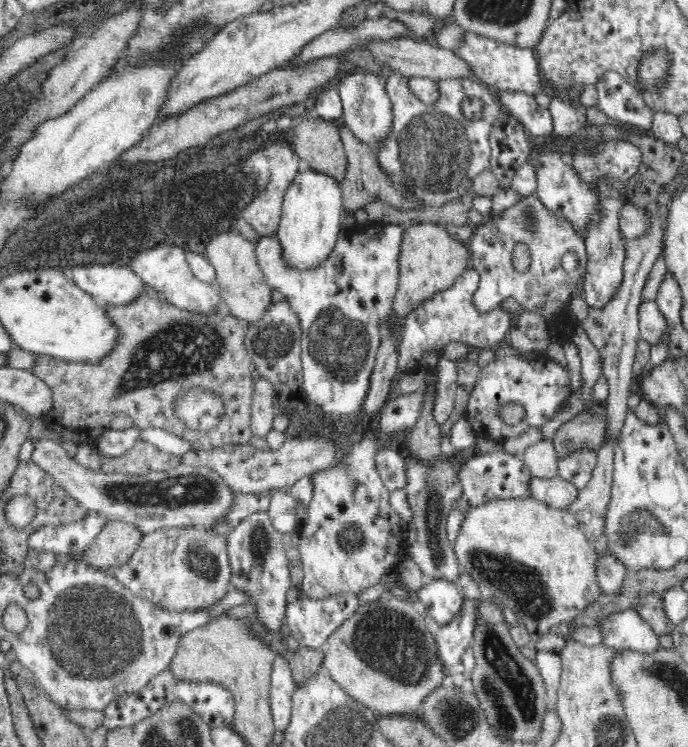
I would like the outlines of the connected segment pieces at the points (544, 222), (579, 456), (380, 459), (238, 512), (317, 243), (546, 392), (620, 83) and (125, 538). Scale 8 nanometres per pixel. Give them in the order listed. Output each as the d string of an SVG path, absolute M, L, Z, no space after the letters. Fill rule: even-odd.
M536 194L522 197L499 216L490 216L474 228L474 234L466 242L471 257L471 268L479 275L479 286L473 295L475 308L482 313L490 312L508 299L513 298L523 309L544 316L550 333L560 342L570 343L574 325L568 326L560 316L569 311L575 297L583 295L588 256L585 236L575 232L574 226L560 215L547 209ZM524 243L530 253L530 266L526 272L516 272L512 256L516 245ZM567 252L578 255L579 265L574 272L565 272L561 260Z
M578 449L558 459L558 476L571 482L581 491L589 482L597 466L597 451L592 449Z
M382 447L377 452L375 465L389 491L405 488L407 485L406 463L397 449Z
M270 489L260 494L244 494L234 496L229 516L222 522L218 522L213 528L222 530L225 534L232 530L240 521L253 513L268 510L270 500L272 500L274 489Z
M303 167L298 171L283 196L281 218L276 240L284 264L295 271L309 271L321 267L333 252L341 235L343 220L343 190L332 176Z
M501 342L494 350L496 359L482 368L478 382L471 388L469 394L463 396L467 404L467 411L463 417L476 432L503 441L520 434L523 429L544 426L558 410L566 406L572 388L569 372L558 362L543 355L528 361L526 357L521 357L520 351L508 342ZM506 402L518 403L524 408L525 415L520 424L508 425L497 416L497 407Z
M606 71L595 82L599 108L608 118L618 119L628 125L645 129L652 126L653 113L634 85L622 78L620 73Z
M106 521L95 540L83 552L88 565L113 574L113 568L127 563L137 550L144 534L140 528L126 521Z

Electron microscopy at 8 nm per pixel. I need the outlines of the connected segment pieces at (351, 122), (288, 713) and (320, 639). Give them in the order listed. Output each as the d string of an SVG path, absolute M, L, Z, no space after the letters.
M355 68L354 72L346 74L341 83L337 84L337 91L343 106L340 122L346 125L365 146L380 148L385 143L385 136L389 135L393 123L391 100L382 78L367 73L364 69Z
M277 655L271 672L270 707L275 728L286 731L292 717L293 692L296 688L288 656Z
M301 594L297 600L287 605L285 624L290 627L290 632L300 646L324 649L329 636L338 628L352 613L358 612L360 603L354 594L336 594L314 599Z

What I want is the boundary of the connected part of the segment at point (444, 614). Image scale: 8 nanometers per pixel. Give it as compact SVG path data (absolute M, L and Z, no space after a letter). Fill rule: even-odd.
M444 579L426 581L423 588L416 593L417 602L424 606L423 612L430 615L439 626L448 624L462 610L462 600L465 598L457 582Z

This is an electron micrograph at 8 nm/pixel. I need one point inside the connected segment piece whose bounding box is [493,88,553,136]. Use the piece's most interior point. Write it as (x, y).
(538, 120)

